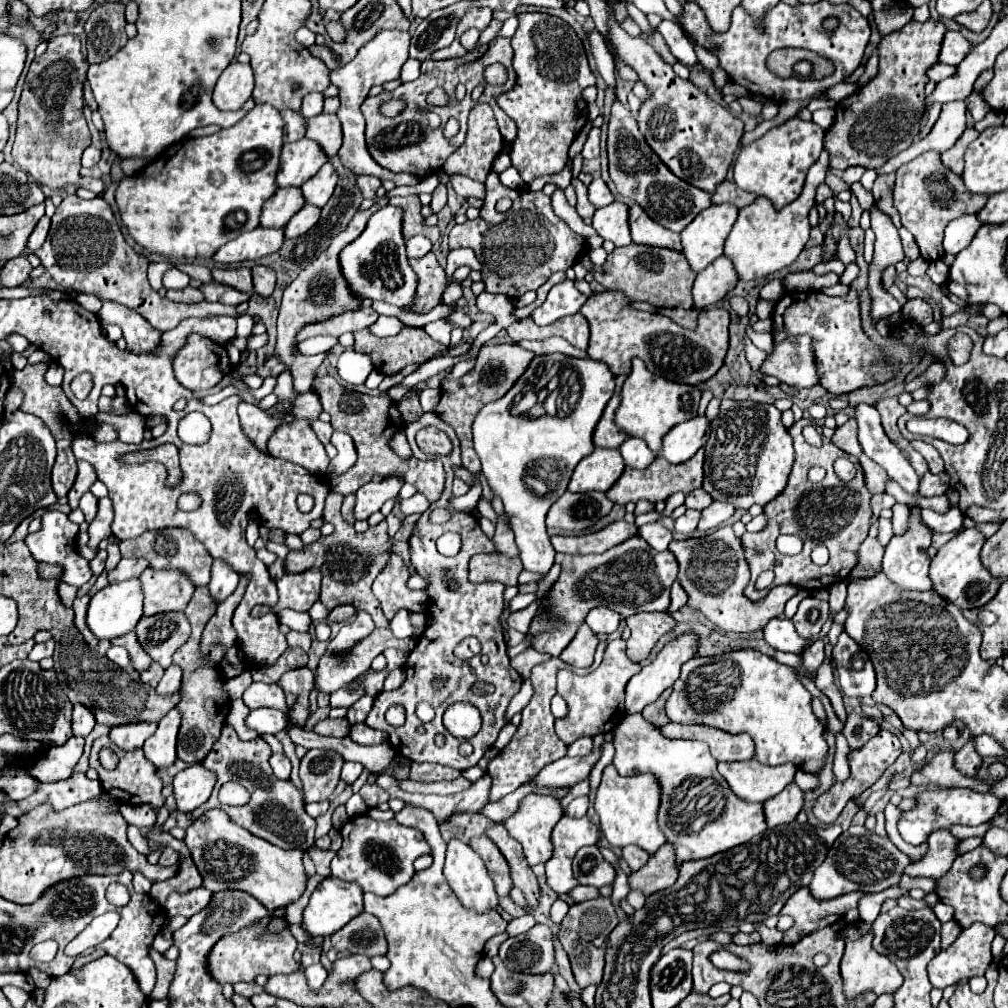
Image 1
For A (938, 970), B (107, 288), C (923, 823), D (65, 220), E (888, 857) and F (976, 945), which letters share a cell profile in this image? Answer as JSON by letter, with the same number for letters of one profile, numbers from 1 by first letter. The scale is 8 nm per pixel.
{"A":1,"B":2,"C":3,"D":2,"E":4,"F":1}

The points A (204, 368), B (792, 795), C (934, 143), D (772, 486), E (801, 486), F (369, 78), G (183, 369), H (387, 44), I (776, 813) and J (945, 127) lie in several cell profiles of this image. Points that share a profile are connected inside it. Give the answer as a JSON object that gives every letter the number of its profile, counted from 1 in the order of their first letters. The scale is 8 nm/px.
{"A":1,"B":2,"C":3,"D":4,"E":5,"F":6,"G":1,"H":6,"I":2,"J":3}

